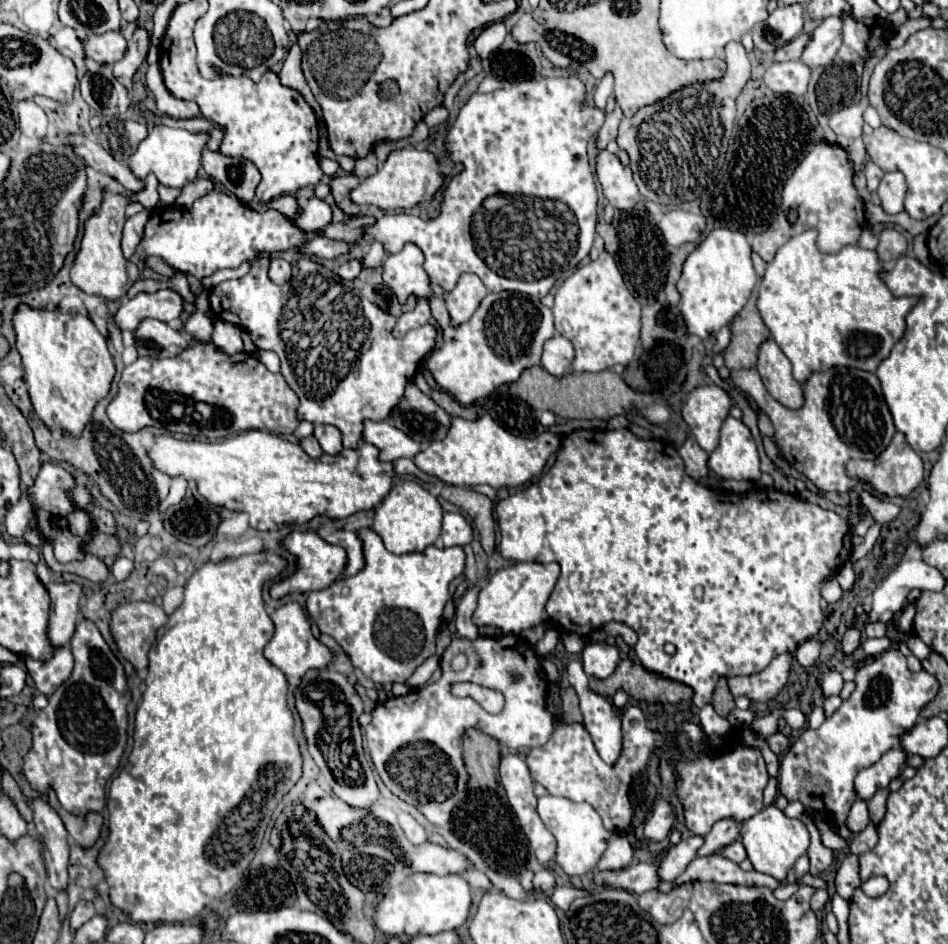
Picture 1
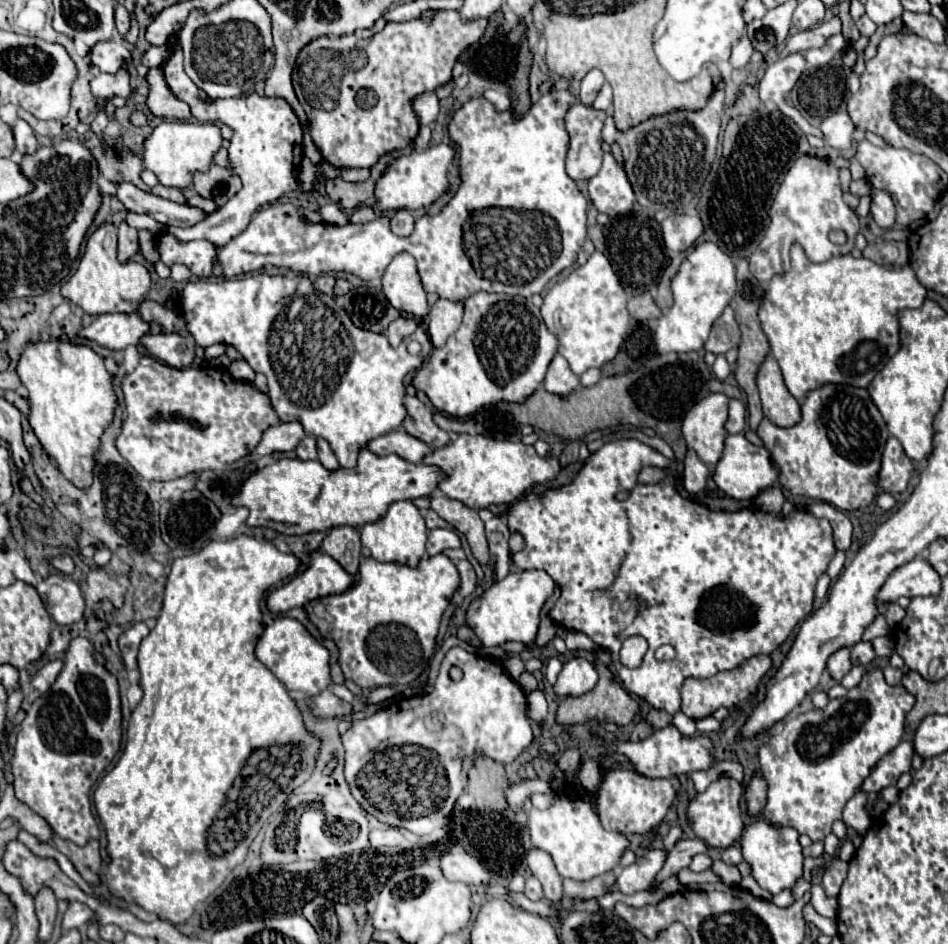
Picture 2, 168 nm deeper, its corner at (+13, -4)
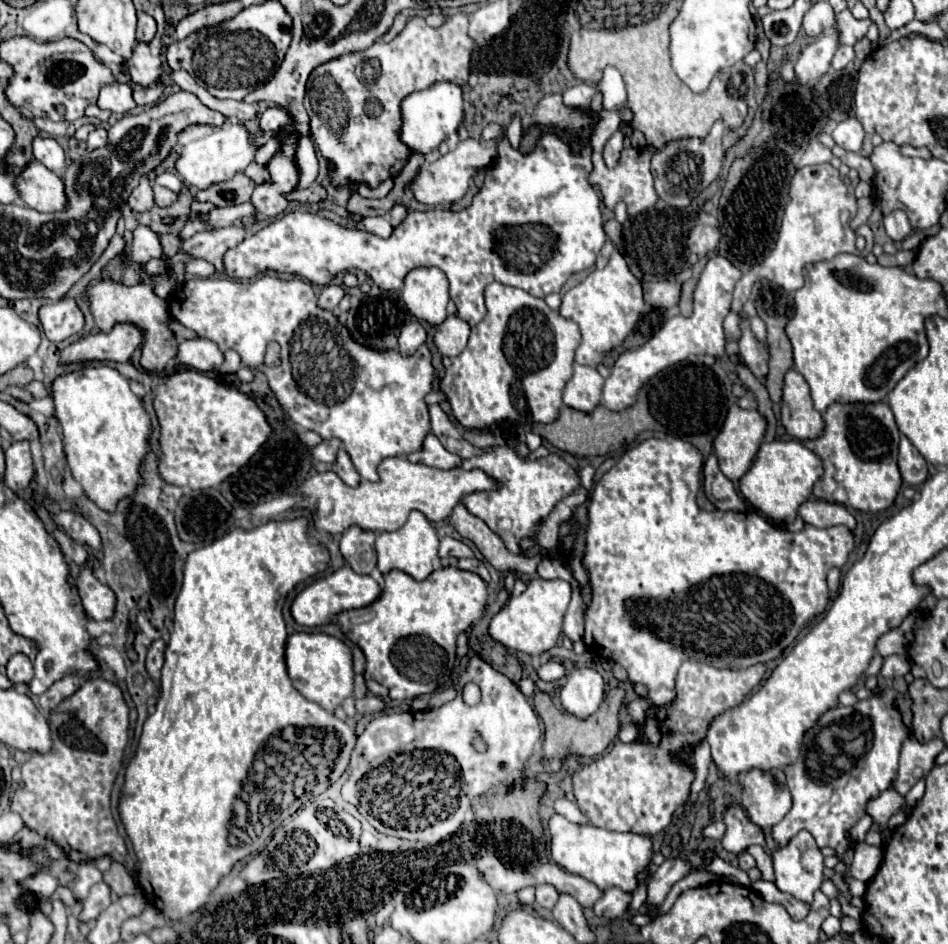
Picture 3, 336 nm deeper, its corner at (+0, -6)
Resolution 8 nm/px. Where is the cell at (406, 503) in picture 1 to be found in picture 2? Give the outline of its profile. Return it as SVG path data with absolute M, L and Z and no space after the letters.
M401 500L401 502L393 502L387 508L385 516L381 516L379 520L363 524L359 534L361 534L363 546L371 552L371 556L375 560L417 566L417 562L425 556L425 542L427 542L429 528L427 528L419 508L411 500Z

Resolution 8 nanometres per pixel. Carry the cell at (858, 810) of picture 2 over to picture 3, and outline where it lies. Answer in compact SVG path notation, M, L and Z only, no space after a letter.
M888 790L888 792L882 792L876 800L870 800L866 812L884 830L888 826L888 818L894 816L894 814L898 814L902 808L906 810L906 814L912 810L912 808L908 808L908 804L906 804L906 800L904 800L902 794L898 794L896 790Z

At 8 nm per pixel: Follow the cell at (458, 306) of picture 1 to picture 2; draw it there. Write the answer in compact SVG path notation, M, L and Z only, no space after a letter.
M439 298L427 316L427 334L435 348L443 346L447 338L459 328L463 318L463 304L447 298Z

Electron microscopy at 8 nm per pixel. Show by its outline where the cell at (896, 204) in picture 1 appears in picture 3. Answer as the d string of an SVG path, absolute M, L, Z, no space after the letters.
M896 210L896 212L890 212L888 216L884 216L884 228L886 228L886 234L896 244L902 242L912 232L910 220L908 220L908 216L906 216L904 210Z

